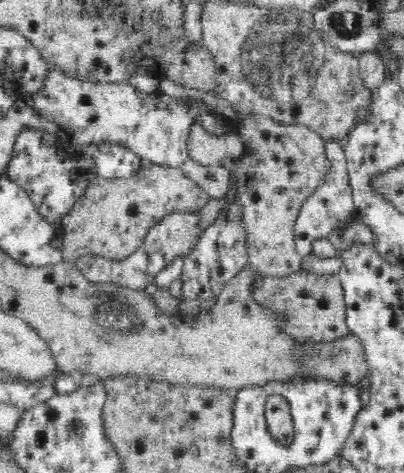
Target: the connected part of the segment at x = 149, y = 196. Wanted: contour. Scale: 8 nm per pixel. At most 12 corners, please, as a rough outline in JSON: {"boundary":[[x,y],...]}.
{"boundary":[[157,164],[92,179],[65,219],[61,254],[120,262],[174,208],[209,198]]}

